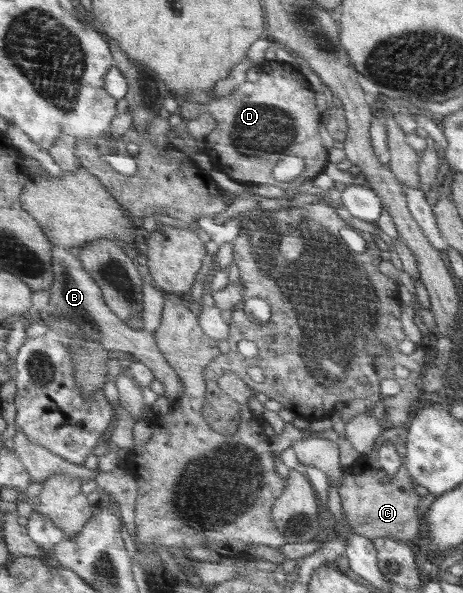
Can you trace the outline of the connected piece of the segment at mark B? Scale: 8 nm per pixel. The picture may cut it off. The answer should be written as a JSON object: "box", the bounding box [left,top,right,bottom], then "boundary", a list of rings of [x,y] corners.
{"box":[44,246,184,405],"boundary":[[[54,246],[53,248],[53,273],[55,279],[49,289],[49,302],[44,308],[45,312],[54,317],[64,317],[78,327],[78,331],[92,343],[102,345],[106,351],[121,351],[136,357],[136,361],[148,366],[154,378],[164,386],[164,397],[170,405],[180,400],[184,385],[174,373],[156,344],[155,333],[162,322],[162,313],[166,298],[161,291],[156,290],[149,282],[146,283],[146,309],[142,310],[143,328],[134,330],[127,323],[116,317],[112,310],[104,304],[103,295],[96,282],[86,273],[81,261],[75,256],[74,250]]]}

